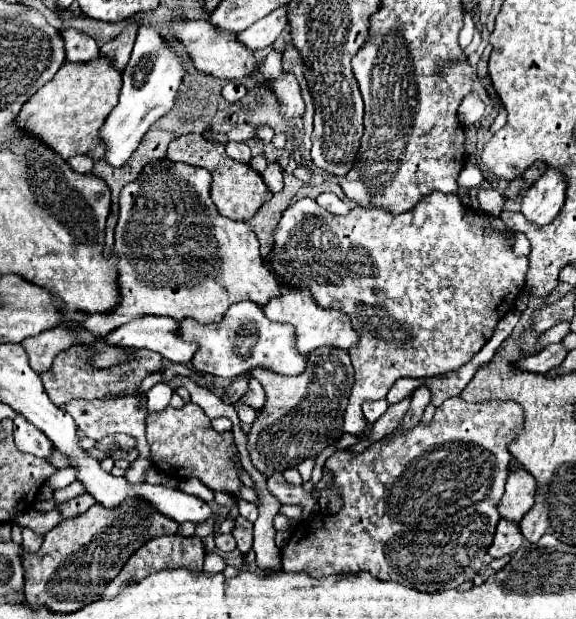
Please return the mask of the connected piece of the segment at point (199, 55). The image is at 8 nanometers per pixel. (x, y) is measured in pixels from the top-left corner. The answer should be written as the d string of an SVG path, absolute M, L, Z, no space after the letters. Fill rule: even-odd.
M175 21L173 31L185 45L193 65L199 71L233 81L233 79L243 79L251 75L259 65L255 51L249 51L245 45L239 45L239 39L235 33L219 33L219 29L215 29L215 25L211 25L209 21Z

